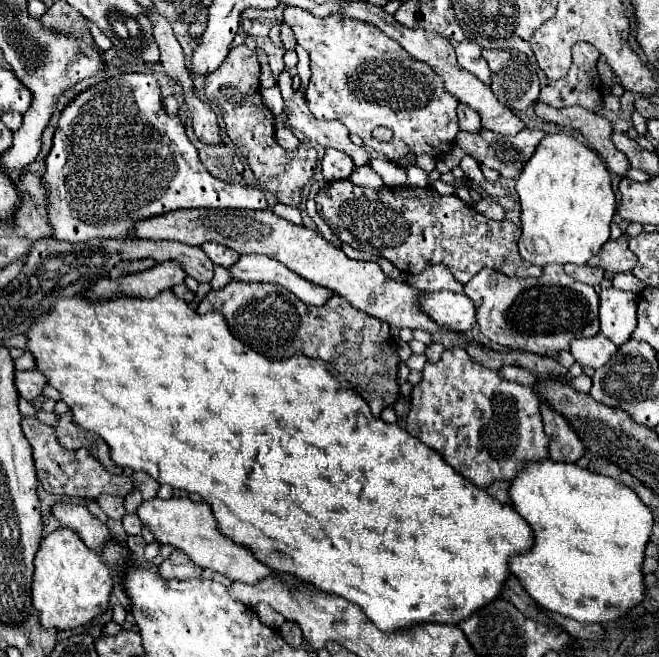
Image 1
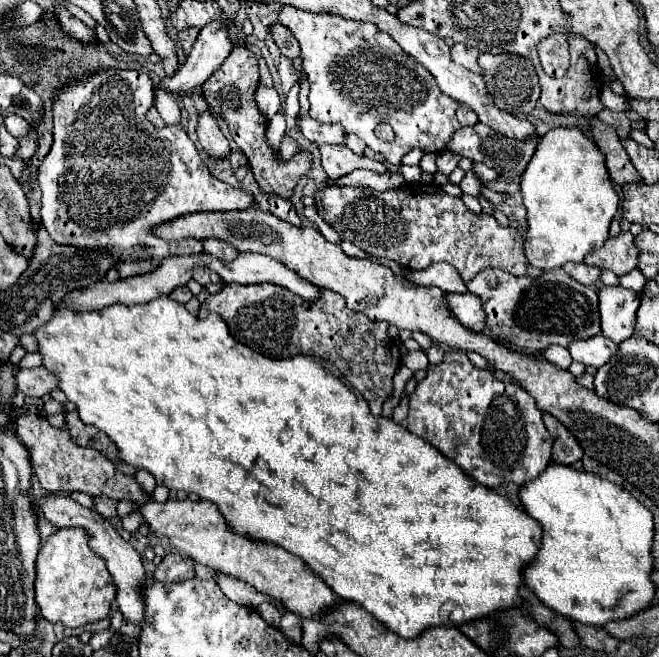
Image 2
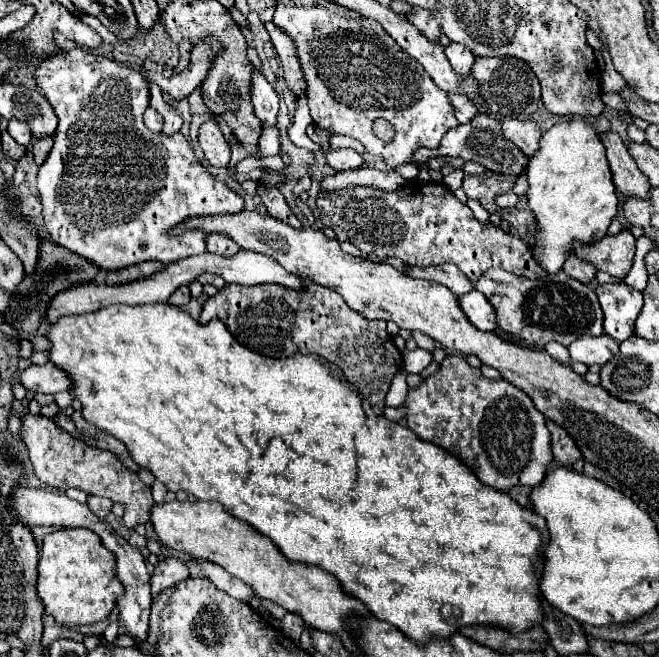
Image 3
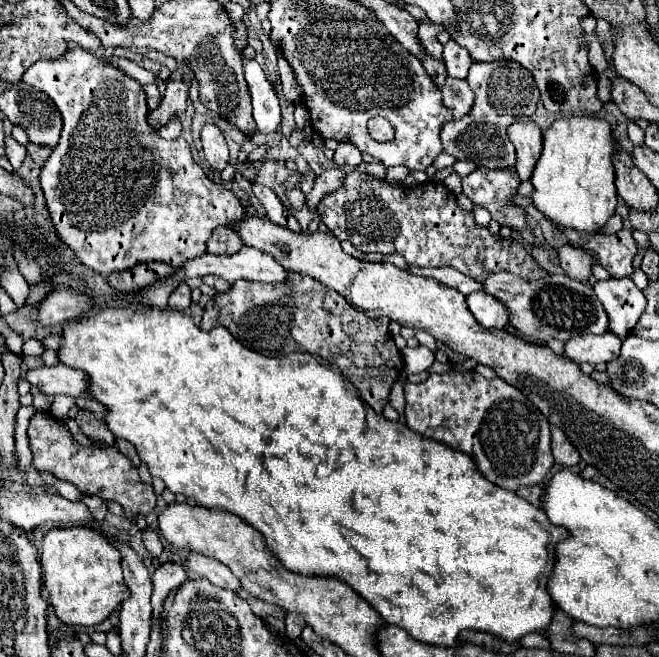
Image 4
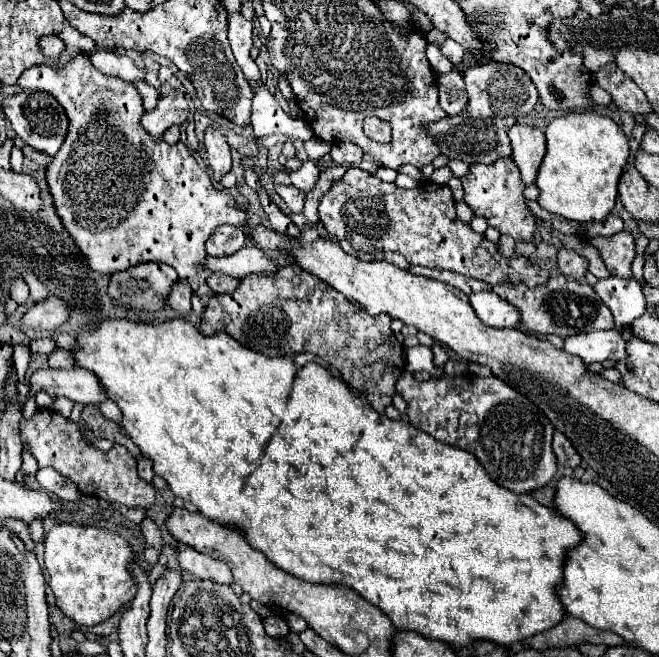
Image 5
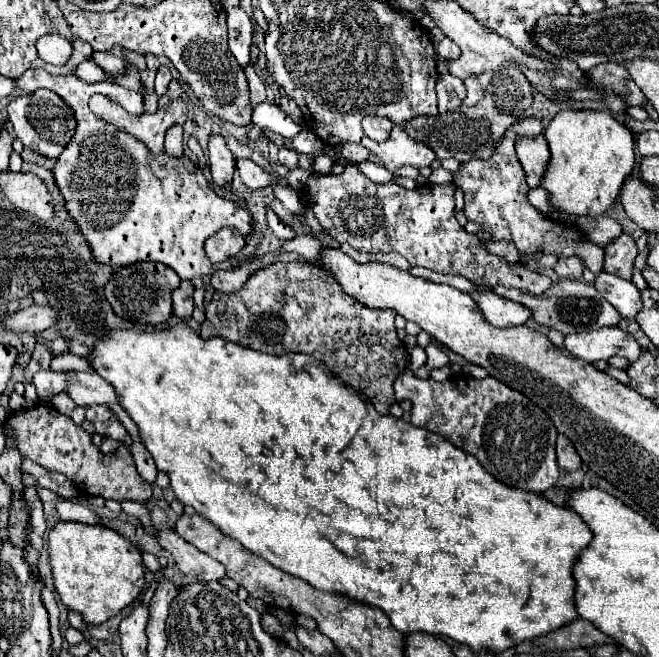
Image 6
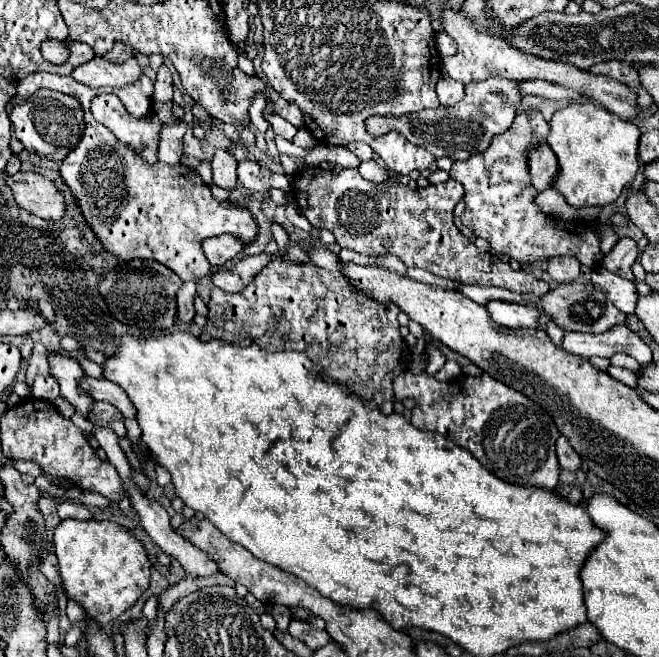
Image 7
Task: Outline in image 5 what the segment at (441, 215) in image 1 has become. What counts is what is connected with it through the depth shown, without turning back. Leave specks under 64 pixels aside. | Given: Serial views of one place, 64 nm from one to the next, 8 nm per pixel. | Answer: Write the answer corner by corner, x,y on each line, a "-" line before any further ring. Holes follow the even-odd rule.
352,166
340,180
334,180
332,188
320,198
318,214
326,232
336,240
348,240
356,252
400,252
410,264
454,270
488,282
490,286
500,282
522,282
528,288
538,288
550,280
548,270
530,264
524,256
516,254
514,258
504,258
488,238
484,238
482,244
482,234
476,234
456,216
448,184
442,186
426,180
414,190
404,190
396,184
380,182
366,170

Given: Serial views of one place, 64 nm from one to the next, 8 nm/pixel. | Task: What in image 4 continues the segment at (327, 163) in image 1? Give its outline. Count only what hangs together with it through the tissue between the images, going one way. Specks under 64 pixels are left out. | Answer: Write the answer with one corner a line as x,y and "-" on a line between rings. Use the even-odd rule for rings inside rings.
342,142
334,150
334,162
342,170
352,170
352,168
358,168
358,164
362,162
362,154
360,154
360,150
354,144

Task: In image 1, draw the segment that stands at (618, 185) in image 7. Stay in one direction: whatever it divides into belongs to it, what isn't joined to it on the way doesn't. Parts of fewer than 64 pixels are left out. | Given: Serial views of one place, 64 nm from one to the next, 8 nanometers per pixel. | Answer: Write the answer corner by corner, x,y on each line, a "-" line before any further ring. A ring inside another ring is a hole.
568,132
546,134
524,170
516,180
516,192
520,198
520,218
522,218
522,236
518,242
520,256
536,266
546,264
586,264
586,260
600,252
600,248
610,238
610,222
616,212
616,196
612,192
610,174
602,158
576,140

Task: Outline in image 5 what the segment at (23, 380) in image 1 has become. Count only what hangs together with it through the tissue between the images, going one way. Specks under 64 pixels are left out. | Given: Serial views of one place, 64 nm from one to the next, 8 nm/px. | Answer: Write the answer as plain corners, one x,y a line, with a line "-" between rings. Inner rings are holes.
84,368
38,370
30,376
30,386
34,392
42,390
52,398
64,396
80,404
100,404
108,400
108,396
104,396
104,388
100,388
100,380

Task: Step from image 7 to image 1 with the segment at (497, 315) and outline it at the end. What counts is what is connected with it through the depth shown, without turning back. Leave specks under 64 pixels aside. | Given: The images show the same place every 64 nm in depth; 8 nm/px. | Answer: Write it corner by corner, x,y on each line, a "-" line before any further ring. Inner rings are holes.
432,292
420,298
422,310
440,326
456,332
470,332
476,326
476,308
464,294

